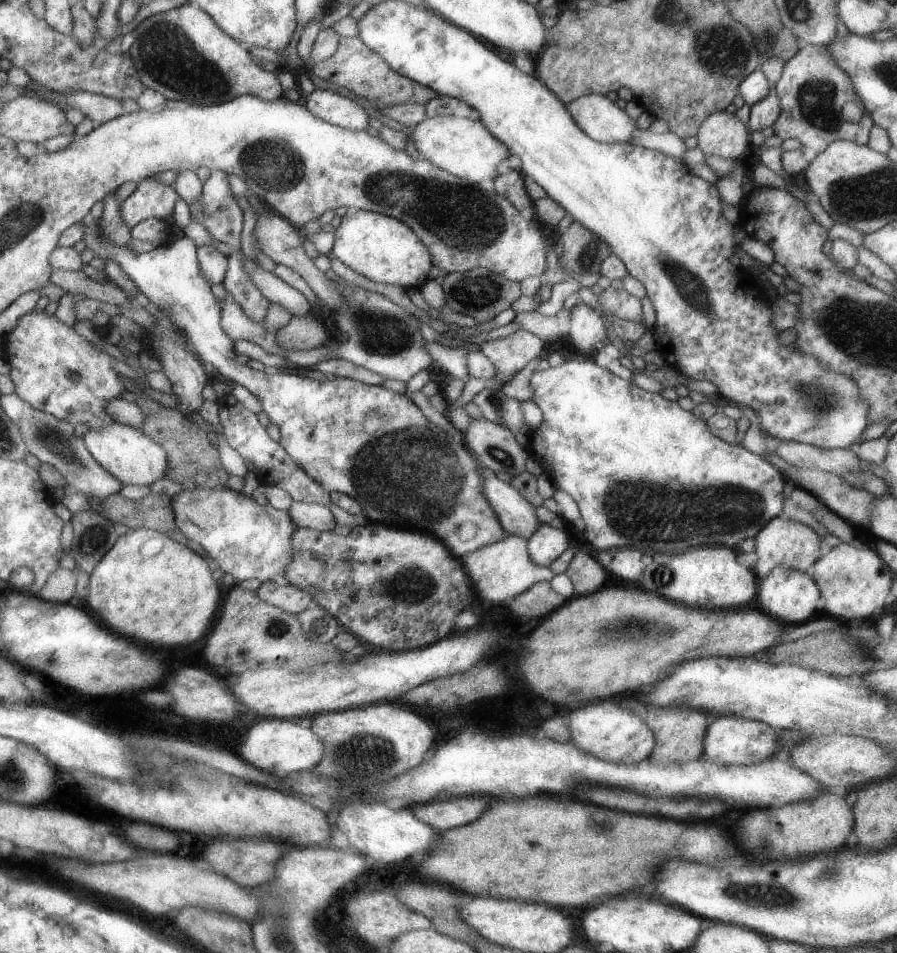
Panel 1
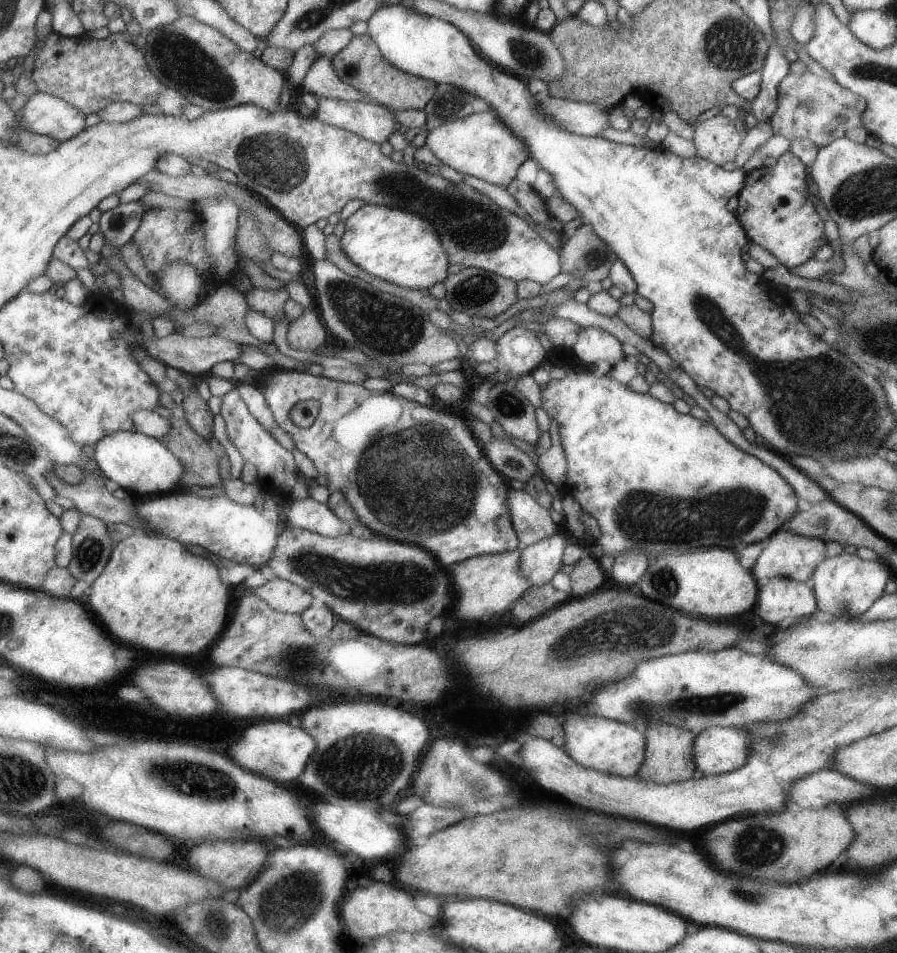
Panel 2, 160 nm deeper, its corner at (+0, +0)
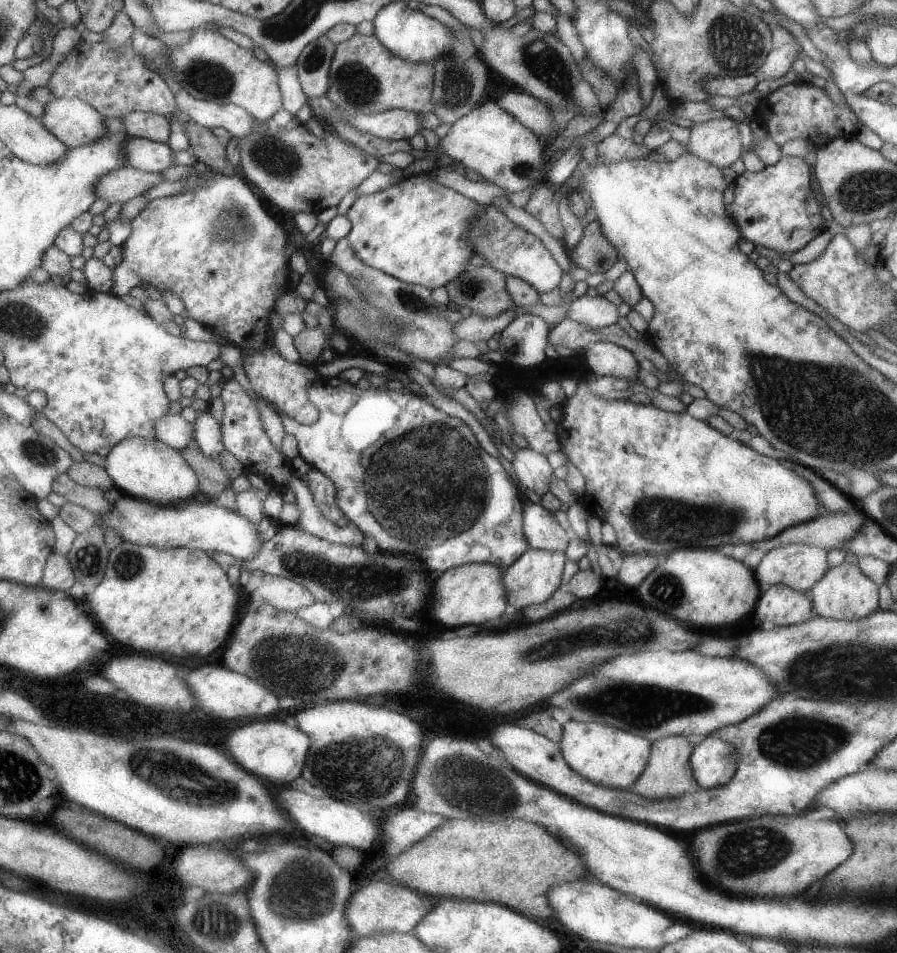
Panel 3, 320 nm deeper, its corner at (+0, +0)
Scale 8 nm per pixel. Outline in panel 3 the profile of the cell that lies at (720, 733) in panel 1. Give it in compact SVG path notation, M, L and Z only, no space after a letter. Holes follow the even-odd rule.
M706 735L693 741L689 764L699 788L709 789L727 784L737 769L730 758L735 751L730 743Z

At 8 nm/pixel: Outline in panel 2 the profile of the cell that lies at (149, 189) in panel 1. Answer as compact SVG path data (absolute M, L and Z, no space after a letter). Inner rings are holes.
M137 199L101 213L97 226L103 239L119 249L125 242L131 240L139 227L141 216L147 209L141 200Z

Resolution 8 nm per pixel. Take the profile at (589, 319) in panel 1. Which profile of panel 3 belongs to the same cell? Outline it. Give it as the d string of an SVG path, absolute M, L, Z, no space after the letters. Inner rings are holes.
M597 341L581 348L588 367L597 377L614 376L623 380L634 381L639 370L638 361L629 350L613 343Z

